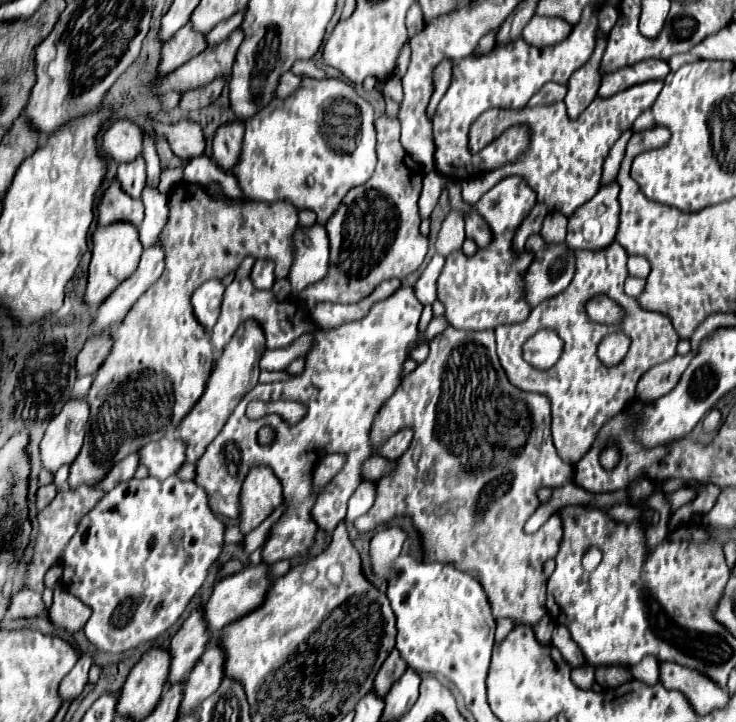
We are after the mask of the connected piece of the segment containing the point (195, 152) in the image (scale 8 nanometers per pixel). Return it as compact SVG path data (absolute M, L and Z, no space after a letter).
M152 121L152 127L158 135L166 135L172 151L180 159L192 159L204 153L204 135L198 123L180 121L176 125L165 125Z

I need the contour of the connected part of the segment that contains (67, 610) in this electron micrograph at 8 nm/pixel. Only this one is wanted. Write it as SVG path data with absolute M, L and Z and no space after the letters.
M62 587L54 589L54 603L48 609L48 619L56 629L72 635L84 627L86 617L90 617L90 607L86 607L78 597L70 595Z

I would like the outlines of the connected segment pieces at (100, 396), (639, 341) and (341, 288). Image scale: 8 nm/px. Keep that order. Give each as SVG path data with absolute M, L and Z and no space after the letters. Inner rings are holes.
M186 185L186 195L172 197L168 209L168 221L158 237L158 245L164 249L164 273L136 301L126 319L110 333L114 345L86 395L90 419L86 423L82 451L70 465L70 487L78 487L80 483L94 485L114 463L122 461L126 455L136 453L150 441L172 435L186 411L190 411L190 407L200 399L206 379L212 371L214 353L210 333L196 319L190 305L192 293L198 285L202 285L206 279L224 279L228 273L236 271L240 261L246 257L270 259L276 265L276 277L288 275L292 263L290 237L298 225L298 209L290 201L260 203L252 199L214 199L204 187L192 189Z
M613 242L606 249L582 249L574 251L576 255L576 275L572 283L558 295L542 301L538 307L530 311L530 317L516 325L500 325L496 327L496 343L498 343L498 357L500 363L510 379L510 383L522 391L534 391L542 393L550 399L552 405L552 437L554 445L558 449L558 455L566 463L578 463L596 441L596 435L600 427L618 415L630 399L634 399L636 383L650 367L674 357L678 335L670 323L670 319L662 313L646 311L638 307L640 303L634 301L634 297L624 293L624 281L628 277L626 271L626 250L617 242ZM592 295L610 295L616 299L622 307L626 307L628 315L620 325L600 325L594 321L588 321L584 313L584 303ZM540 329L552 329L558 333L558 337L564 341L562 355L550 369L542 371L532 365L528 365L522 357L522 345L530 335L534 335ZM622 331L632 339L632 345L626 353L626 357L614 365L606 367L596 351L600 341L610 335Z
M382 115L374 125L378 133L376 171L364 185L346 193L340 207L326 223L330 237L328 273L298 295L308 311L312 311L316 303L356 303L370 295L378 283L392 277L404 279L416 271L426 257L428 239L418 231L420 215L416 207L422 175L404 163L410 155L400 145L400 123Z

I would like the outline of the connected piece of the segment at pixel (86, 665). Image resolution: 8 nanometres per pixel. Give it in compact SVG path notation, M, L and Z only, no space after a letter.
M82 653L80 655L80 661L76 663L76 667L64 677L64 681L58 687L58 695L60 695L62 703L82 695L82 691L84 691L84 687L88 683L88 669L90 669L92 663L94 663L92 653Z

